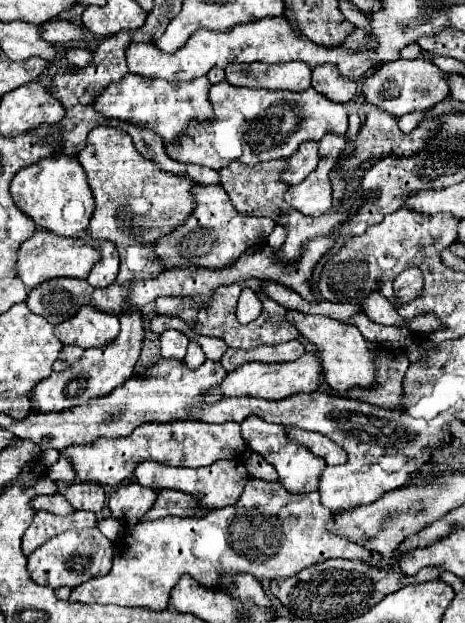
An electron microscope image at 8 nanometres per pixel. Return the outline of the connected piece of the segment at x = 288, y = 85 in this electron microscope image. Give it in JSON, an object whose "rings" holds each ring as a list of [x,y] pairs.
{"rings":[[[228,64],[226,82],[232,86],[254,86],[270,90],[306,90],[310,86],[310,68],[306,64]]]}

